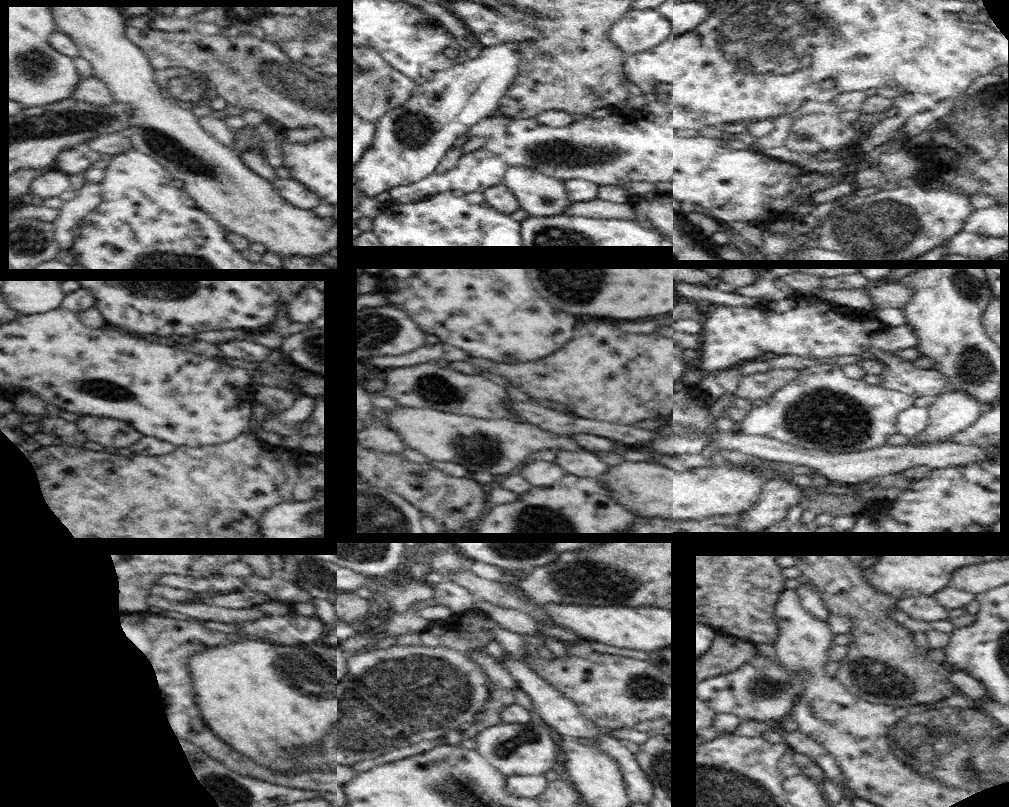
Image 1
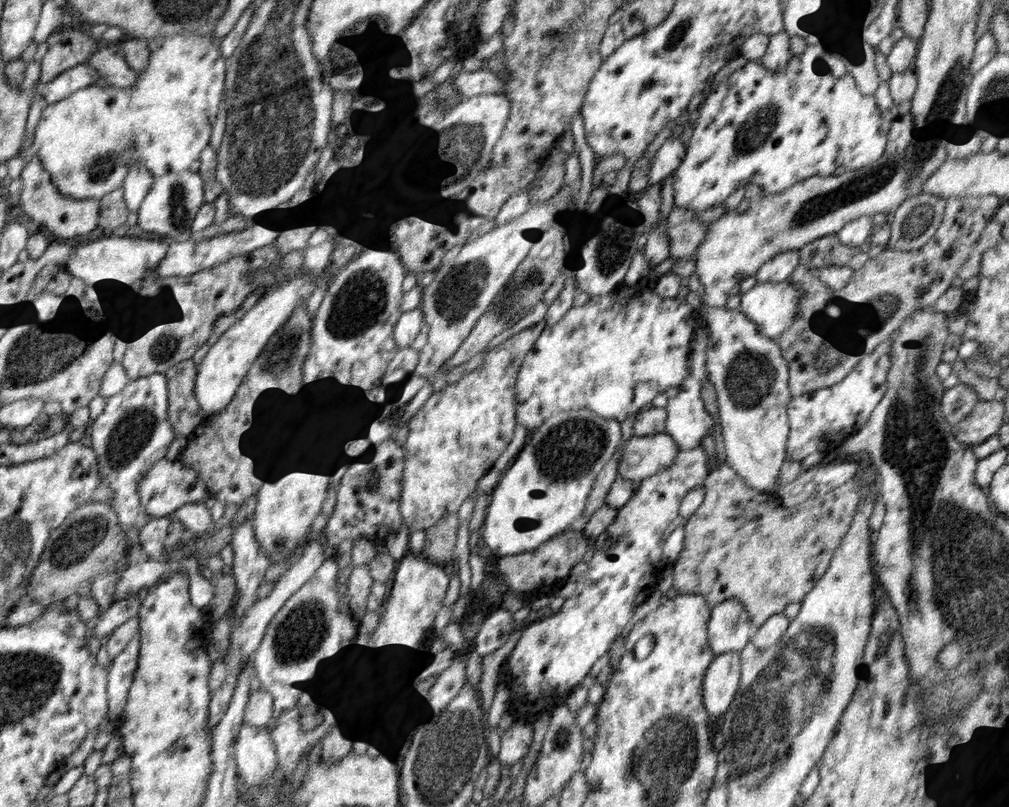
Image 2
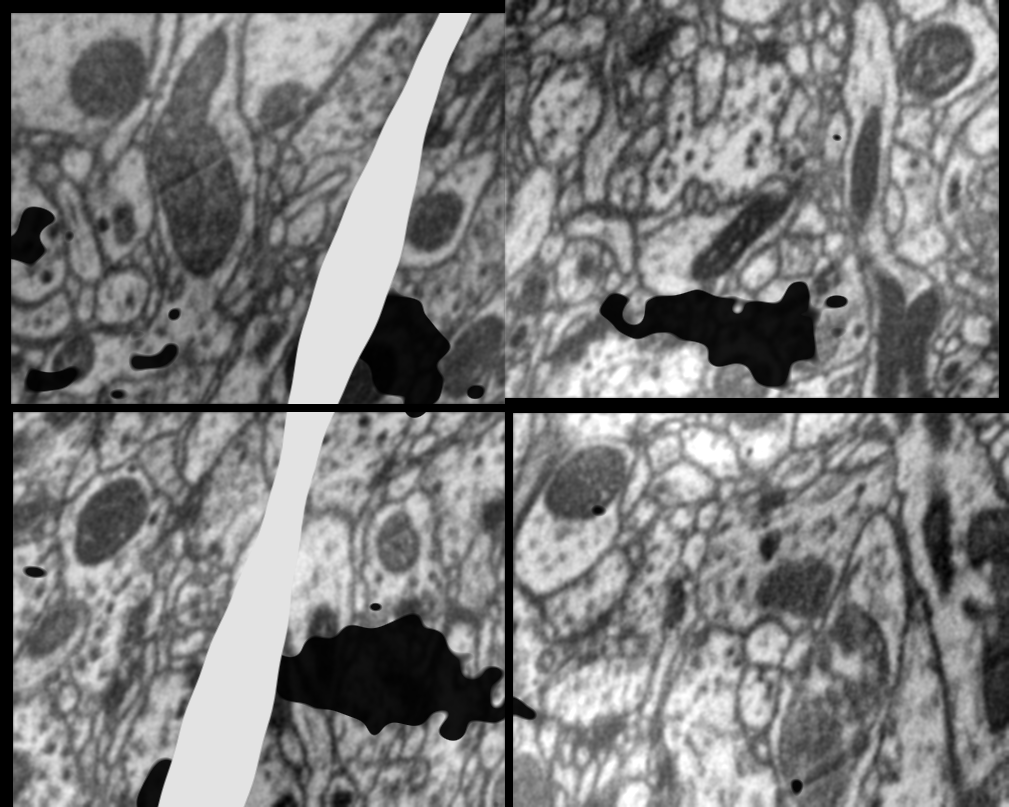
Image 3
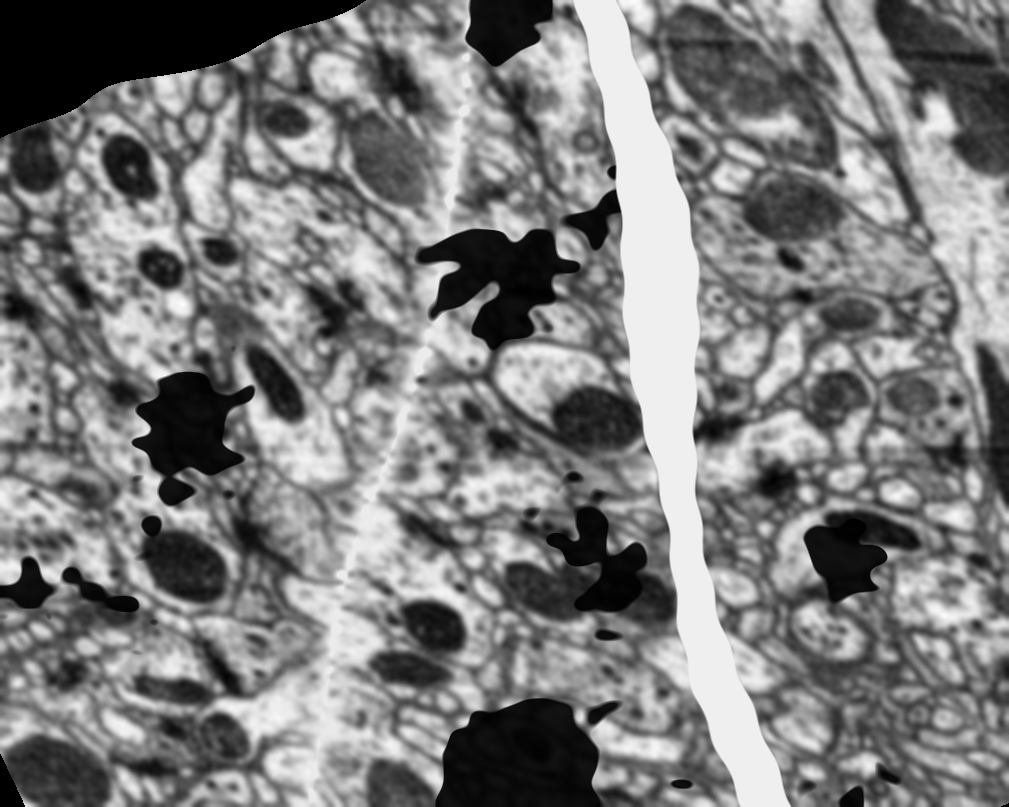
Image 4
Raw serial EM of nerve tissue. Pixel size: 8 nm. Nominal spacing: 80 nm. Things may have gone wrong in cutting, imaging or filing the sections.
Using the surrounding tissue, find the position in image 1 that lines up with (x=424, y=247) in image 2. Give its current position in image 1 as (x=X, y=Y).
(x=460, y=498)

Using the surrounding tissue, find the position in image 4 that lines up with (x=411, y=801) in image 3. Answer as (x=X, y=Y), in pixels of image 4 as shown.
(x=289, y=220)

